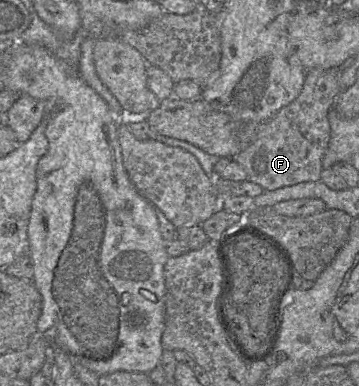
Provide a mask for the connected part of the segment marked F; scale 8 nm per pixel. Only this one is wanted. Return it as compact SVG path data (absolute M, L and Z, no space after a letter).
M340 68L306 70L298 97L262 123L256 140L234 157L245 170L248 181L260 185L264 190L275 190L321 180L322 158L330 140L328 113L341 92L341 72Z

